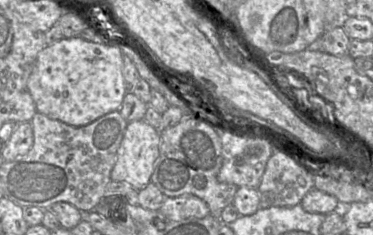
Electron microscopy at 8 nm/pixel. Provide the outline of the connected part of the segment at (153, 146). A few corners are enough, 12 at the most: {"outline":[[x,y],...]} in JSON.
{"outline":[[127,124],[111,180],[141,190],[151,182],[160,132]]}

